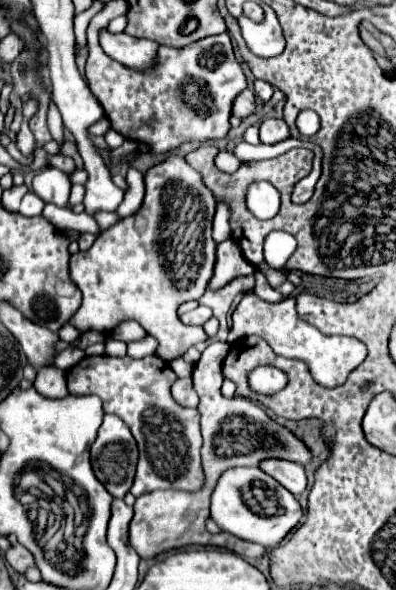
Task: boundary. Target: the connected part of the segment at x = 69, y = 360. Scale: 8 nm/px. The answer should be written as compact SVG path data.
M68 347L64 351L60 351L54 359L54 365L60 367L62 371L68 371L70 367L74 367L80 359L84 357L84 351L82 349L74 349L74 347Z

